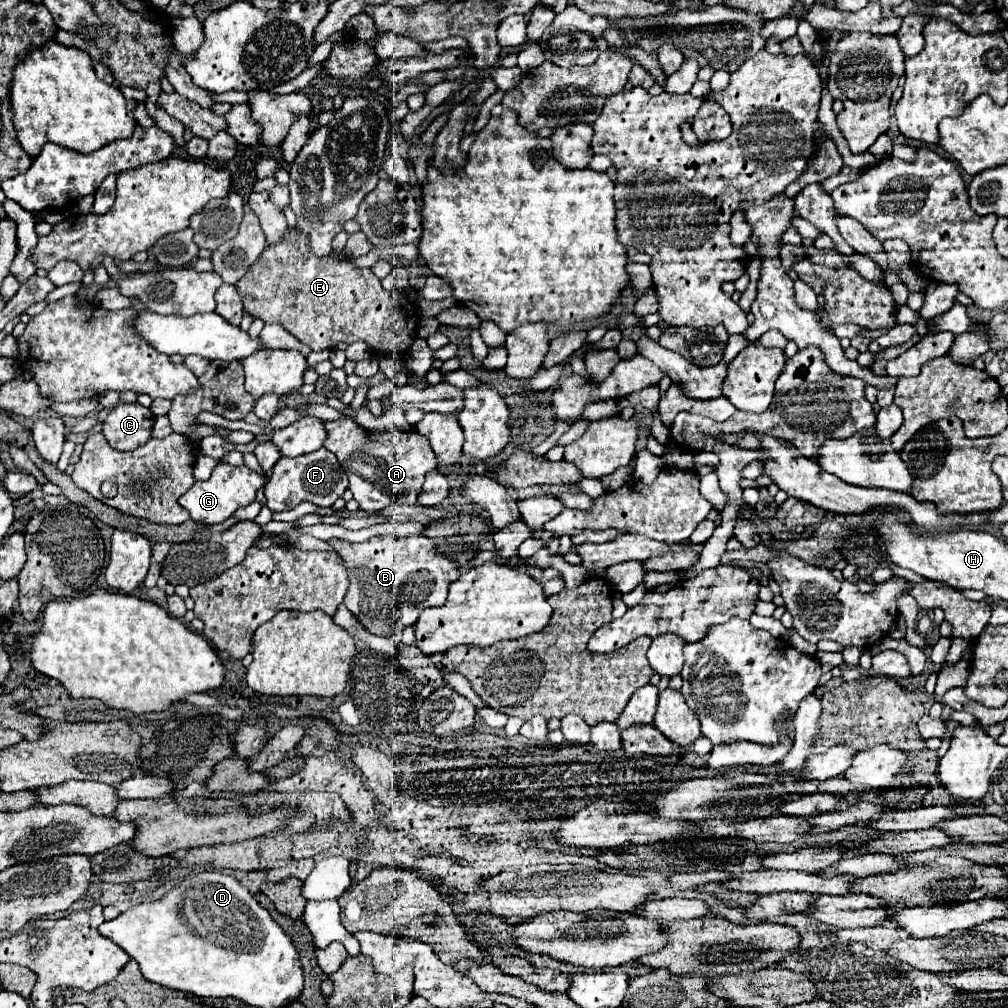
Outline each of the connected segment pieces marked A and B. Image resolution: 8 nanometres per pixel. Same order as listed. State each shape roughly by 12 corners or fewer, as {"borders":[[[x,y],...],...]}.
{"borders":[[[324,421],[364,511],[416,503],[436,457],[420,433]],[[424,535],[332,539],[346,609],[396,635],[460,577]]]}

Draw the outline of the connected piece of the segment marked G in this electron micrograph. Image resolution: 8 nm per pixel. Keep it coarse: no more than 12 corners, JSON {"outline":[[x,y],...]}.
{"outline":[[218,463],[180,505],[202,525],[226,521],[266,483],[248,467]]}

